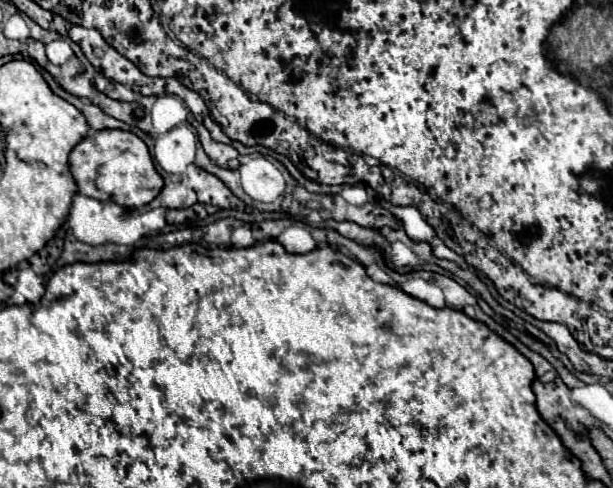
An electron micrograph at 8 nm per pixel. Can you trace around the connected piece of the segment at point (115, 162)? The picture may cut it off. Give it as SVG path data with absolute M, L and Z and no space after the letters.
M100 130L82 138L68 156L78 192L96 200L110 200L124 208L140 208L160 192L162 178L154 168L146 144L132 132Z

